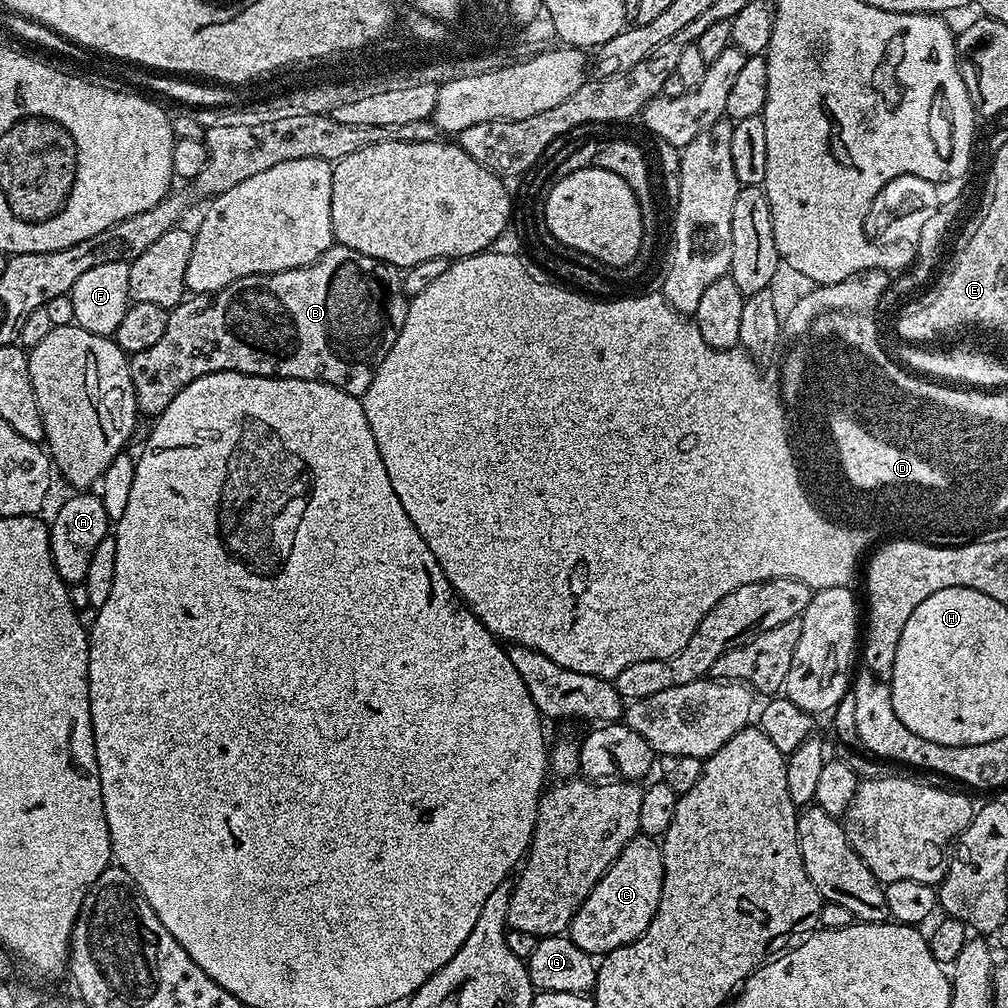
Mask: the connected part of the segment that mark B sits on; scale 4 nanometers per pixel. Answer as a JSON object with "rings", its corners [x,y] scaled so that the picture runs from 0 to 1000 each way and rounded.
{"rings":[[[330,244],[324,246],[314,258],[299,266],[269,270],[268,272],[252,272],[244,276],[236,276],[232,280],[228,280],[228,284],[215,290],[188,293],[176,306],[168,309],[165,327],[161,330],[160,337],[146,347],[130,350],[127,362],[129,363],[129,375],[133,379],[136,406],[142,412],[144,409],[148,415],[154,415],[159,412],[161,407],[165,407],[165,403],[169,403],[169,399],[173,399],[173,395],[181,386],[188,383],[188,379],[192,379],[204,371],[216,371],[217,369],[239,369],[245,373],[269,373],[276,377],[314,377],[320,381],[330,381],[332,385],[348,393],[360,394],[375,363],[381,358],[387,343],[393,337],[395,328],[394,322],[392,320],[389,322],[389,317],[385,314],[385,302],[381,299],[381,286],[377,283],[376,268],[378,269],[371,256],[367,256],[363,252],[355,252],[355,248]]]}

